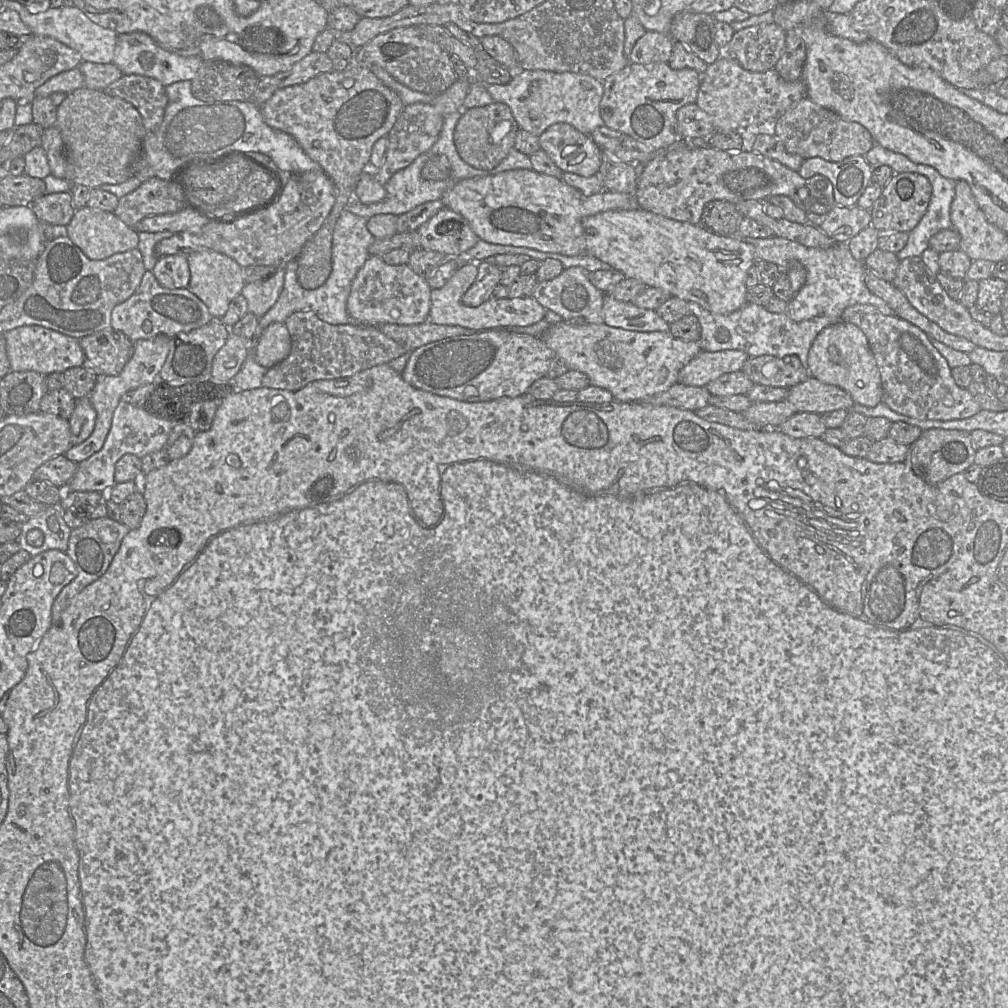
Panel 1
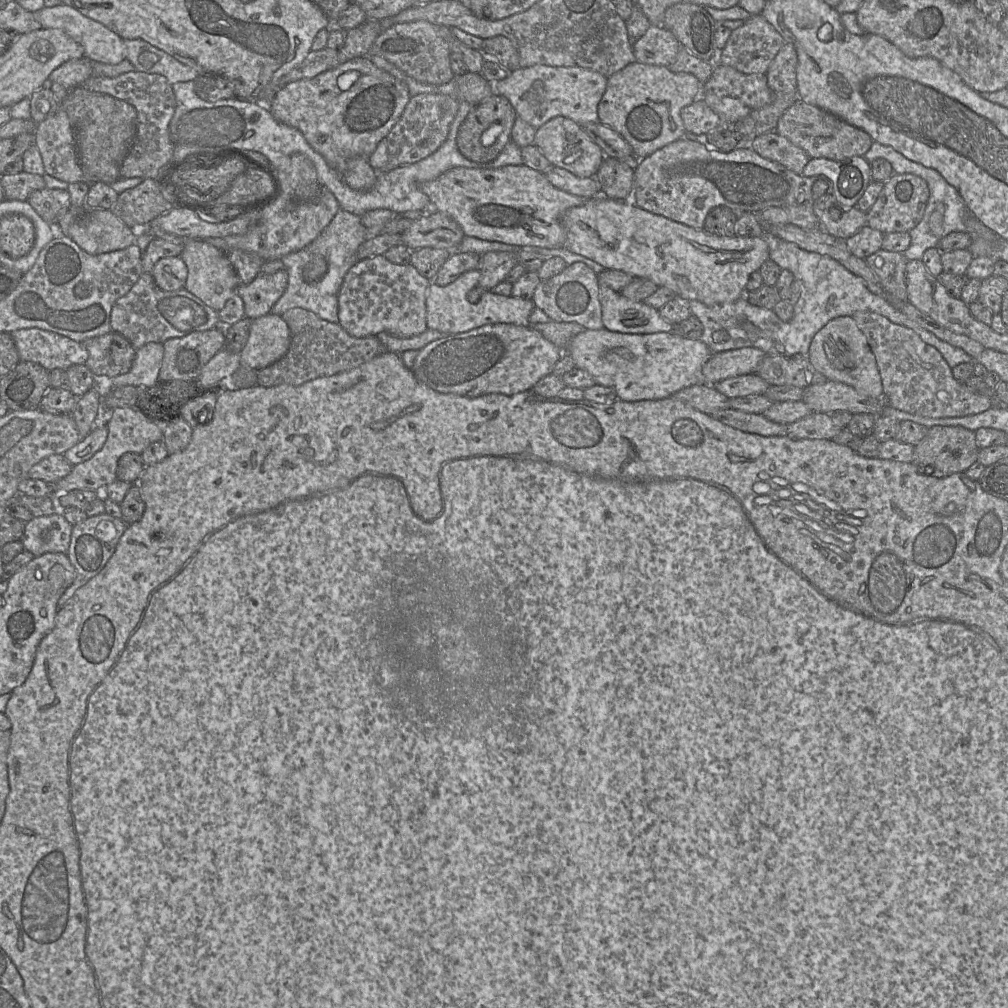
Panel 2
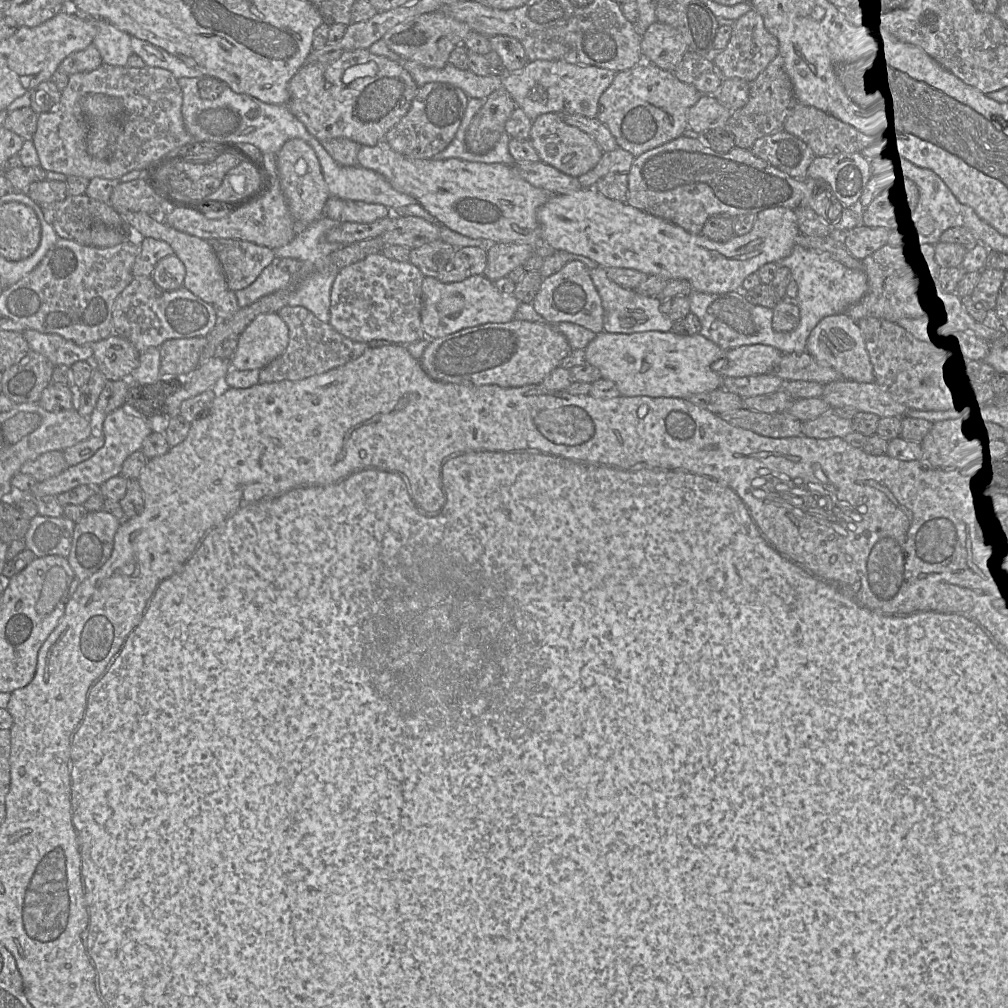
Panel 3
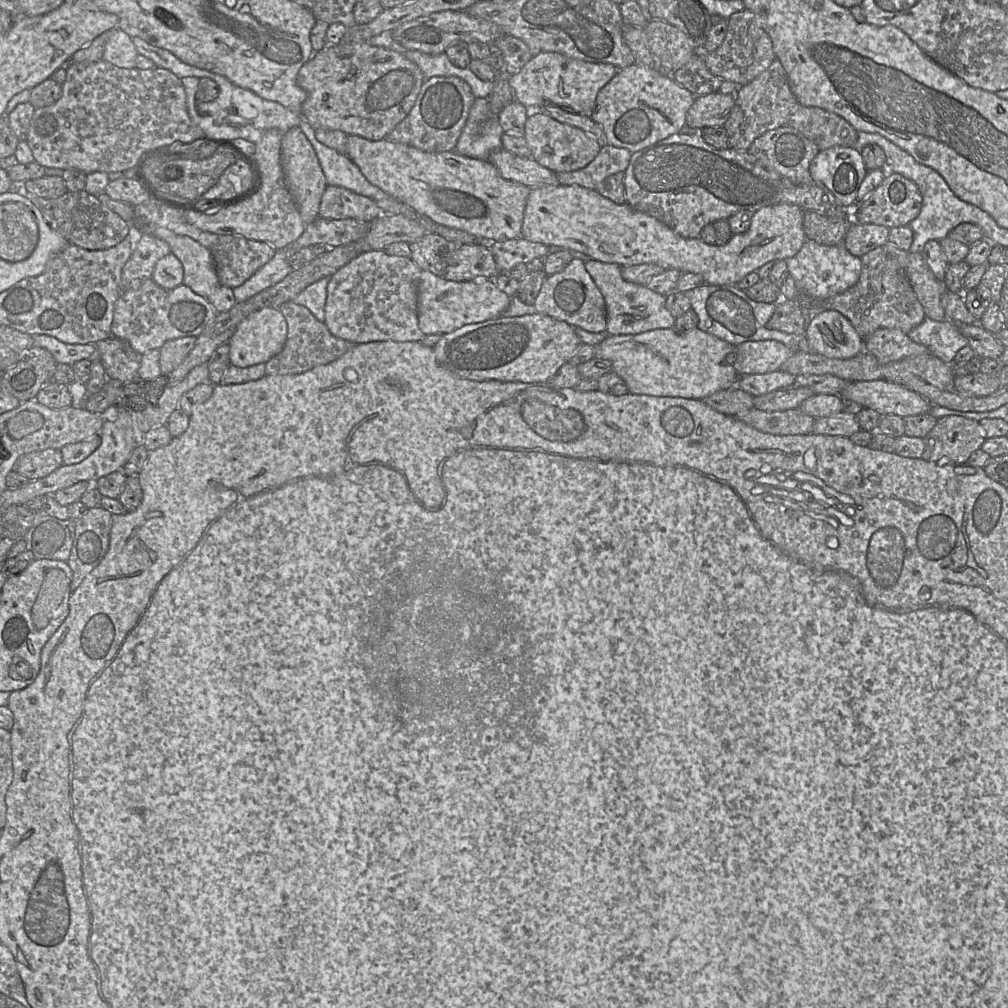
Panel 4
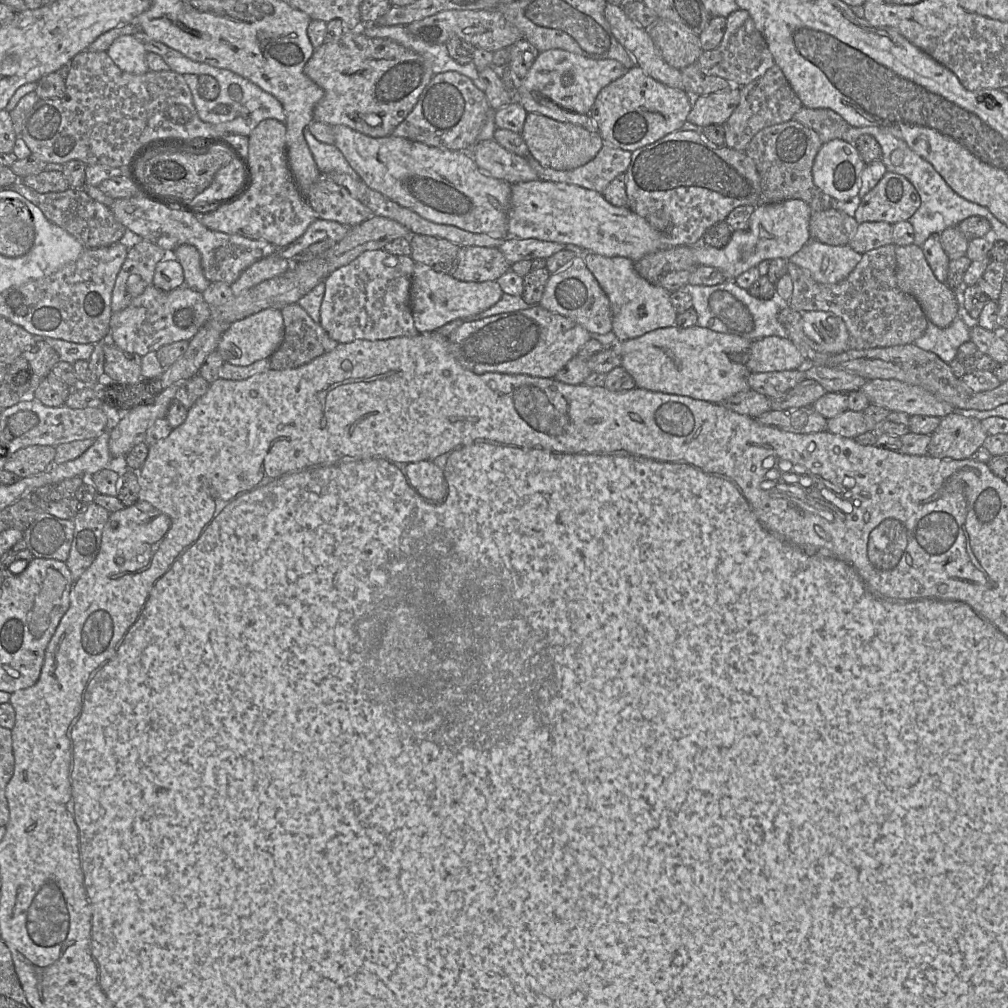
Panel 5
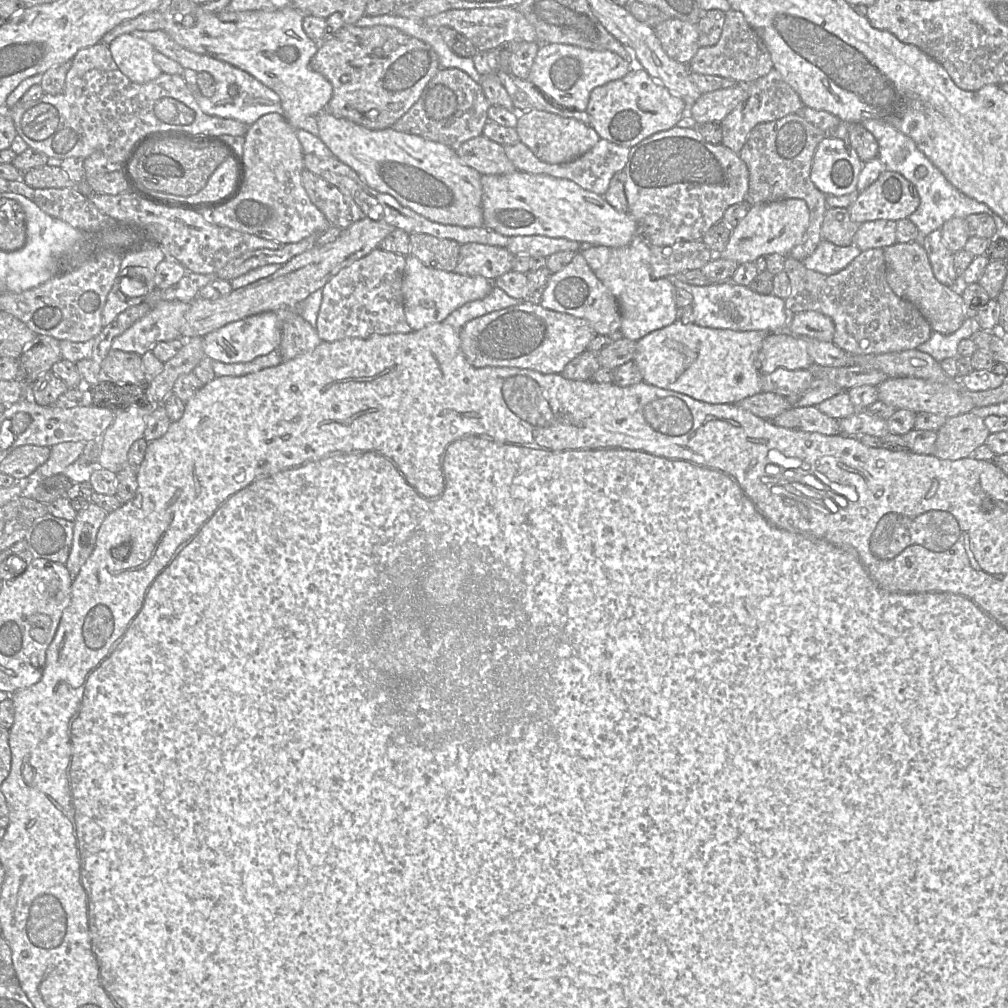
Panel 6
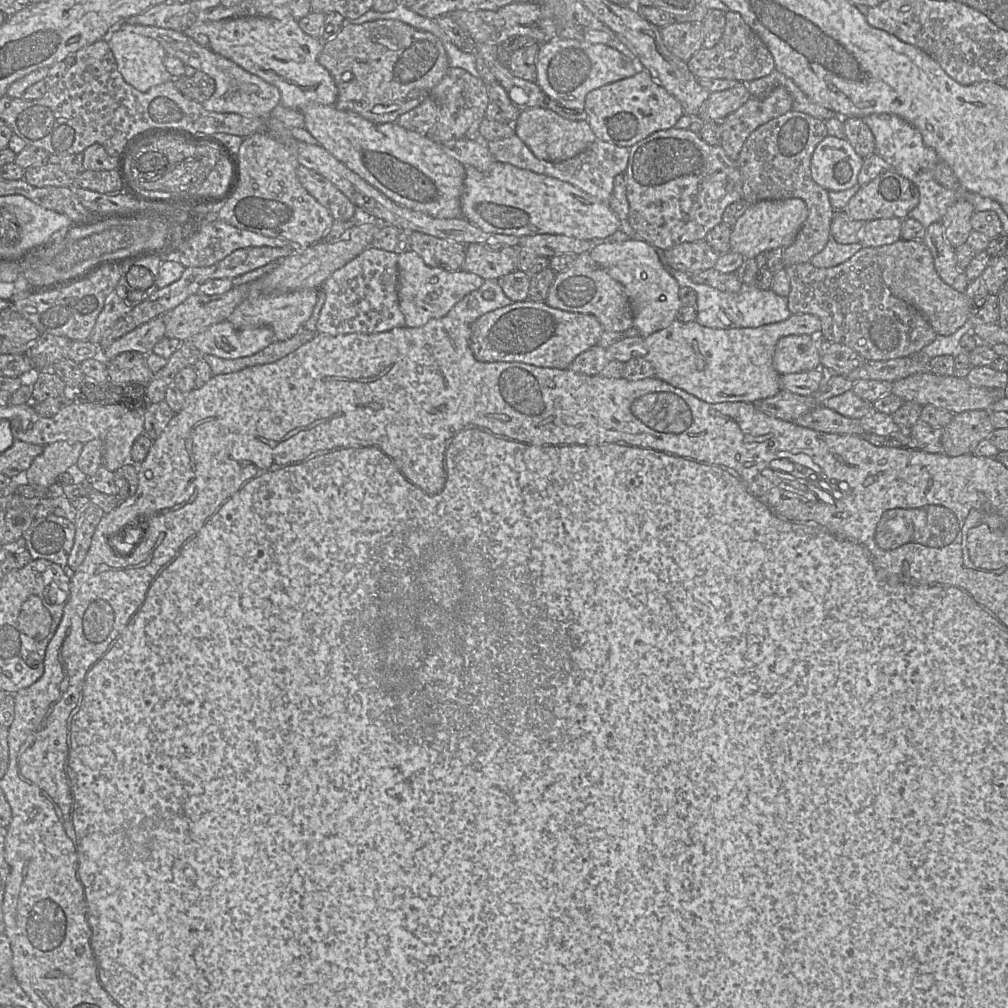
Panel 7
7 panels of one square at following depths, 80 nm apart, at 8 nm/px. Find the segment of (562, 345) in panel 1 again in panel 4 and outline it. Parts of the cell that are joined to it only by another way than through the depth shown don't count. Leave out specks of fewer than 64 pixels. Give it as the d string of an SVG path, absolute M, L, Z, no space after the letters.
M668 328L636 335L608 335L595 346L594 358L610 361L612 371L624 380L631 394L702 400L736 386L739 375L725 361L730 352L736 352L736 346L699 328L687 332Z

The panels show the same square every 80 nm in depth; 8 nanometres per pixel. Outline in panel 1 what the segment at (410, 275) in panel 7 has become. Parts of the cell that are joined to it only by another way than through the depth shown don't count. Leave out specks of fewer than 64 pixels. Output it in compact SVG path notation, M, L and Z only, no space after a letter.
M467 262L460 265L443 287L432 289L429 320L435 324L462 326L472 331L529 326L544 320L545 308L532 296L523 298L488 298L479 306L465 305L462 301L463 295L474 283L477 274L478 264Z

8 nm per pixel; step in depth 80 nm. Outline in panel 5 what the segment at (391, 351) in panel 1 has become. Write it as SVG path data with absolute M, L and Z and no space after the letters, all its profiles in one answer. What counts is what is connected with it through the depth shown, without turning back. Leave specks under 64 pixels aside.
M298 303L286 305L281 313L284 337L269 358L271 370L292 369L307 364L339 344Z

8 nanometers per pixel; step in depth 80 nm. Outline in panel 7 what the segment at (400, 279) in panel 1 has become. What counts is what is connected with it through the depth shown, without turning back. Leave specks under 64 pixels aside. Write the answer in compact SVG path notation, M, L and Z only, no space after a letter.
M370 246L336 270L321 286L326 299L316 324L316 333L369 334L404 327L405 317L399 307L397 292L398 255Z

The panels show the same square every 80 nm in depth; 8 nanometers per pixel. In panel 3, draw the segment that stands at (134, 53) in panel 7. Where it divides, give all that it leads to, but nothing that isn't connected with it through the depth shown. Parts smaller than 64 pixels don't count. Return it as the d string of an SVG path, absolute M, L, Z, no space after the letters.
M106 20L97 21L97 33L92 43L98 49L102 61L113 66L125 66L133 54L131 36Z

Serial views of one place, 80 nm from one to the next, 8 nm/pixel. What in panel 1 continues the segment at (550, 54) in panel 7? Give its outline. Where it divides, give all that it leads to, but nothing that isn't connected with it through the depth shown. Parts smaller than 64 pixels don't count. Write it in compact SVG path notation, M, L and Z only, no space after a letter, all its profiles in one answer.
M518 70L507 84L486 87L495 102L504 103L511 109L520 129L537 137L549 126L560 122L568 123L587 135L605 125L600 113L604 84L587 74Z

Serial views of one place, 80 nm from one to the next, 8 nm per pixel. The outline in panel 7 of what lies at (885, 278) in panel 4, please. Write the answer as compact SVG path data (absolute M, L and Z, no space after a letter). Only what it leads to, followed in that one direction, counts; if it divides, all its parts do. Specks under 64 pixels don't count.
M863 247L845 262L830 268L818 268L810 264L810 262L806 262L787 266L784 267L784 269L786 270L790 283L787 305L791 314L807 313L817 316L821 321L821 331L817 336L819 339L825 339L831 342L846 345L860 354L865 361L883 361L918 354L925 346L931 344L938 336L928 320L917 308L894 296L885 285L877 260L877 252L873 247Z

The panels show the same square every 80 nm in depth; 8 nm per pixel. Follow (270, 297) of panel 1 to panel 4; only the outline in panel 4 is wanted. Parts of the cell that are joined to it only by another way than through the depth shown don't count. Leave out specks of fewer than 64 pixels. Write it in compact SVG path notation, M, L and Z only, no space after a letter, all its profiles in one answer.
M290 247L277 250L272 259L257 270L242 285L233 288L236 303L244 302L263 290L272 287L289 275L293 269L289 257L298 250Z

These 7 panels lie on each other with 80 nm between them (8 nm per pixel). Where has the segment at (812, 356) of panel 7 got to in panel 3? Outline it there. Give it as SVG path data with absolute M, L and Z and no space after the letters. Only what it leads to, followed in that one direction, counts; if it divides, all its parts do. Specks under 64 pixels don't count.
M752 344L727 350L724 357L727 365L717 370L724 378L736 378L769 373L778 364L782 353L776 348Z

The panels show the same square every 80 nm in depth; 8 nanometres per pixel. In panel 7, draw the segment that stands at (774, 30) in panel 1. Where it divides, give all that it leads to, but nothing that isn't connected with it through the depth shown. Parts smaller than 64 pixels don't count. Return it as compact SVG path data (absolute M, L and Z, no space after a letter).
M725 12L726 25L720 41L712 48L700 48L687 61L696 78L729 79L738 82L769 75L775 69L772 54L761 38L746 24L738 12Z

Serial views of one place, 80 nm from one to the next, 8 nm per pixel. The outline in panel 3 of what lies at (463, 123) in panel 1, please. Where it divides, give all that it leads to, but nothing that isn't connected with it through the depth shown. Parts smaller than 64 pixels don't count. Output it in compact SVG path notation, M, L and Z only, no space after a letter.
M503 87L492 92L475 114L466 131L466 148L474 154L490 151L505 131L505 123L517 107Z

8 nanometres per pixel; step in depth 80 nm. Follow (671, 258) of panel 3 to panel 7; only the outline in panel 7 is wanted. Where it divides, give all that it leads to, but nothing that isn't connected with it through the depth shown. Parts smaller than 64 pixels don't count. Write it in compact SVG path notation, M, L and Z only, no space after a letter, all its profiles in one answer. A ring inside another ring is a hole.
M496 161L488 170L465 166L461 195L462 217L485 232L517 237L562 234L582 240L603 240L622 228L623 223L607 202L569 182ZM800 198L763 200L750 204L732 227L730 252L739 253L749 259L775 248L785 249L794 241L807 216L807 206Z

